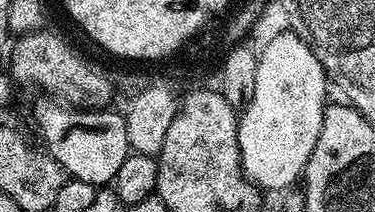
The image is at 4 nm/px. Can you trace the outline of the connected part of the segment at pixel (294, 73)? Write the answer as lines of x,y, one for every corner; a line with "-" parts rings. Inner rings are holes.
283,29
283,31
279,33
279,35
272,36
271,39
268,40
267,43
263,45
263,47
260,47
260,50
258,51
258,64
256,65
256,85
252,89
252,97
250,98
249,101
247,101
244,110
238,116
238,148
240,149
240,157
242,158
242,171
243,173
246,174
246,178
249,179
250,182
253,183
255,187
261,189
263,192
282,191
282,190
283,190
282,192
285,192
287,189
290,189
290,188
285,189
285,187
292,186
294,182
297,184
299,180
301,180
302,173
306,169
306,162
308,161
308,157
310,156
310,154
312,153
312,149
316,145
316,137
320,135
320,129
322,128
322,121
323,121
323,113
326,111
328,106
328,98
326,99
326,87
328,88
326,70
322,68
322,66
320,65
320,61
316,61
316,55
312,53
312,49
310,48
310,46
308,46
307,43
305,43
305,41
301,37
299,37
299,35
294,31
289,29

